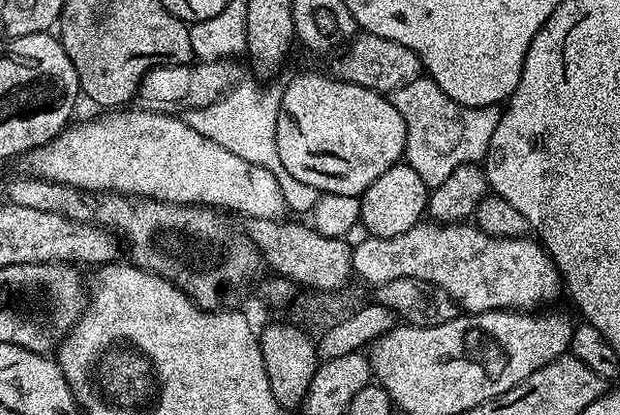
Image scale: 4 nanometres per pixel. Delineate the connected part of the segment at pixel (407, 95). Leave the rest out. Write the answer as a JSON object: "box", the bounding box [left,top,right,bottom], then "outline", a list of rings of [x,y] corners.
{"box":[391,78,501,189],"outline":[[[421,78],[391,93],[392,105],[402,114],[402,122],[406,122],[406,146],[403,159],[434,189],[458,166],[483,161],[490,146],[490,138],[494,138],[494,130],[498,130],[501,109],[463,108],[456,104],[431,78]]]}

